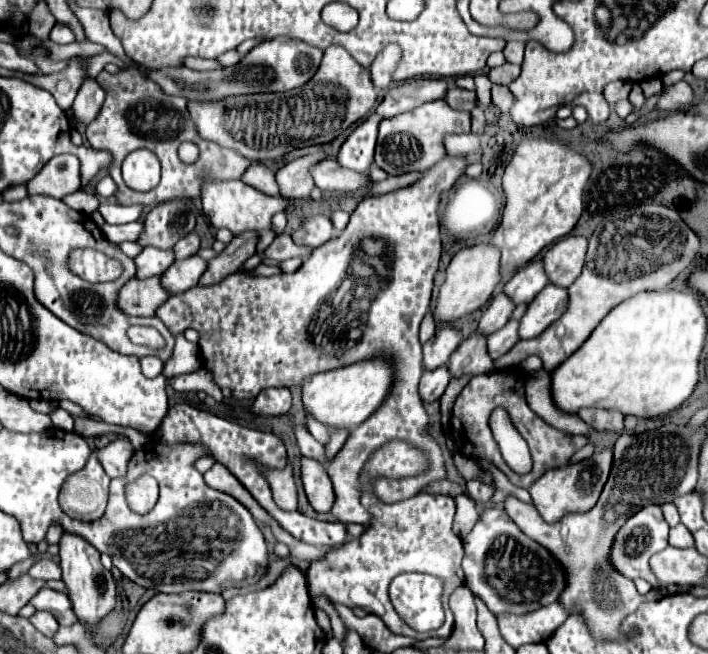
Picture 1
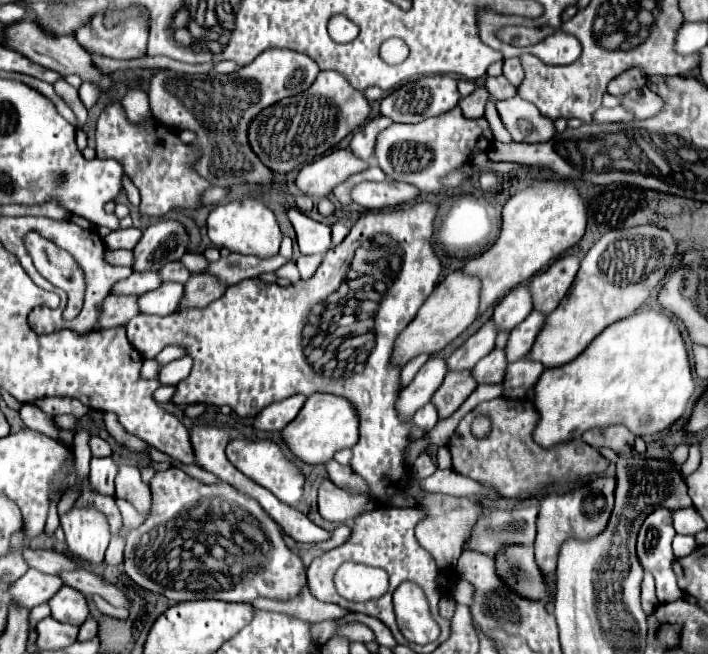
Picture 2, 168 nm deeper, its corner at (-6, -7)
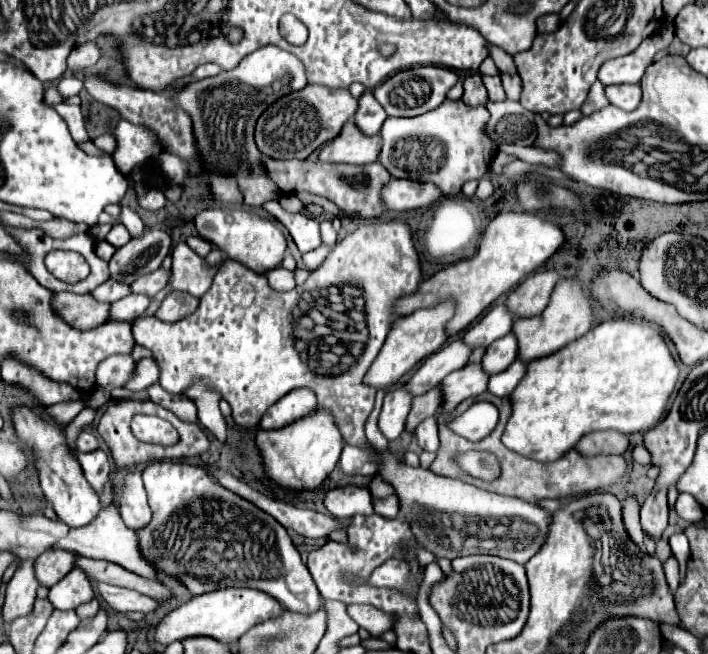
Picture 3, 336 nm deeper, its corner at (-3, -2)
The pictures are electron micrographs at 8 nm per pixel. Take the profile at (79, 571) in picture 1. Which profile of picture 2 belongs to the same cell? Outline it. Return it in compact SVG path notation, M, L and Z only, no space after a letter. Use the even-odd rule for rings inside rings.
M73 506L59 520L65 530L69 554L85 564L101 564L111 538L107 516L93 506Z

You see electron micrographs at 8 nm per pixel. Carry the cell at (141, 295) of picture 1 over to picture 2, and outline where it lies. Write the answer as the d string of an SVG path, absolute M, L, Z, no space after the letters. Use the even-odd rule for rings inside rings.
M109 294L99 308L99 326L97 328L113 328L127 324L133 316L139 314L137 296L115 296Z

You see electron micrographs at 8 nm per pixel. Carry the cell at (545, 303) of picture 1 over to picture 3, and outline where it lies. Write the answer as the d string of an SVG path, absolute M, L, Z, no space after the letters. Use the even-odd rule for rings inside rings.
M508 333L506 337L500 337L492 345L488 345L486 355L482 357L482 365L488 375L496 375L508 369L508 365L516 357L518 357L518 343L516 343L514 333Z

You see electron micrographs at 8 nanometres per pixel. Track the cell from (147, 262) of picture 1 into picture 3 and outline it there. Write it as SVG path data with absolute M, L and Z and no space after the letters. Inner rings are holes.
M106 281L106 283L102 283L100 287L96 287L94 291L92 291L92 297L96 297L98 301L108 301L108 303L114 303L114 301L118 301L118 299L122 299L122 297L126 297L126 295L130 295L132 293L132 289L130 289L130 285L126 285L126 283L122 283L122 281Z

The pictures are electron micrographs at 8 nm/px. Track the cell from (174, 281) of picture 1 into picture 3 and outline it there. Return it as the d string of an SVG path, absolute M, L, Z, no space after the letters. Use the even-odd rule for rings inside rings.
M128 295L116 303L112 303L112 317L116 321L134 321L136 317L140 317L148 305L154 301L154 297L150 295Z

